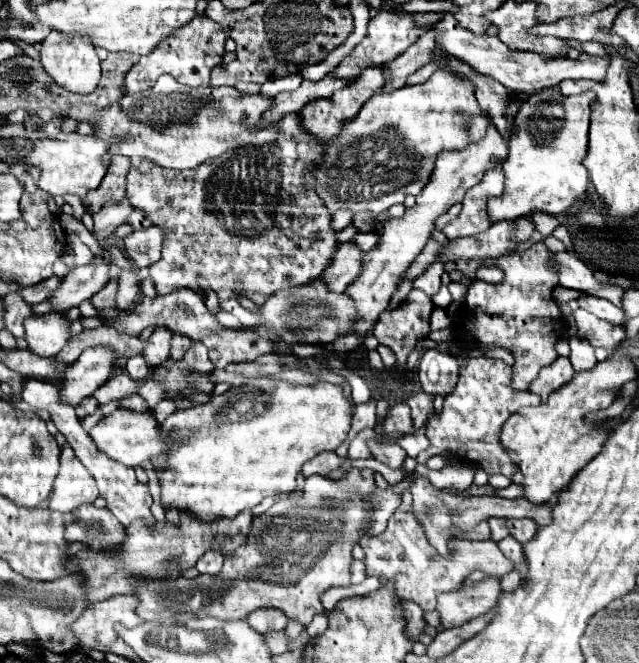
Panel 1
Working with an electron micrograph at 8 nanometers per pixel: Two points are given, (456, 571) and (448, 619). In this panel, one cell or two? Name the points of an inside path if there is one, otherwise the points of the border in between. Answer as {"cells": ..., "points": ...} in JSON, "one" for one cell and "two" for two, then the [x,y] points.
{"cells":"two","points":[[436,610],[438,597],[441,594],[452,593],[452,591],[458,590],[471,572],[480,570],[497,578]]}

